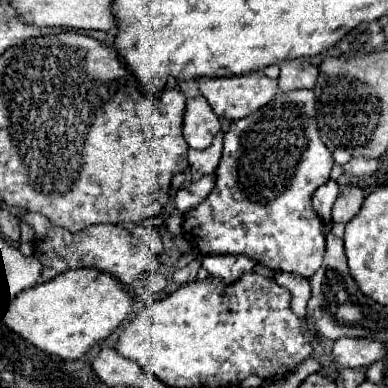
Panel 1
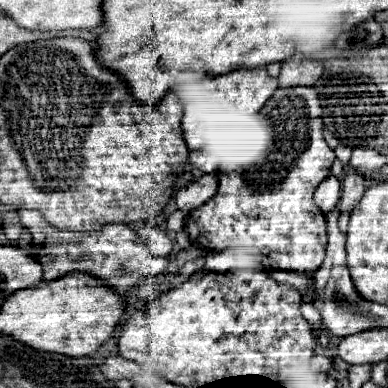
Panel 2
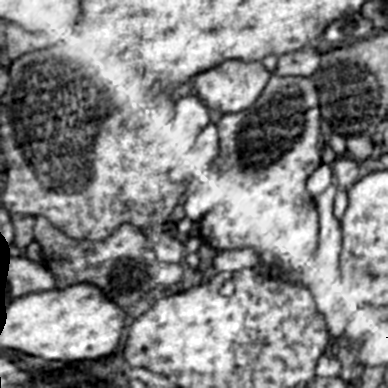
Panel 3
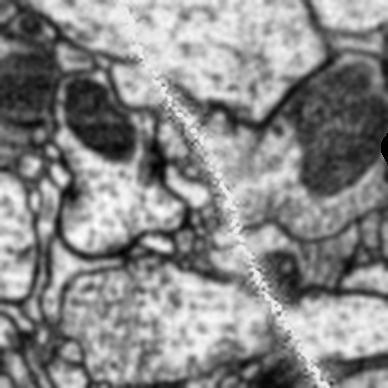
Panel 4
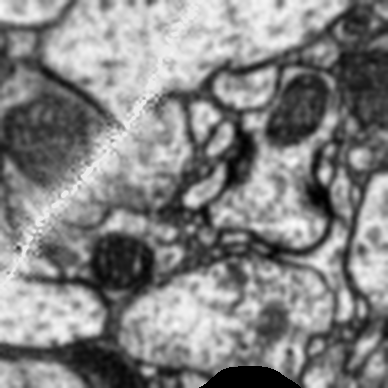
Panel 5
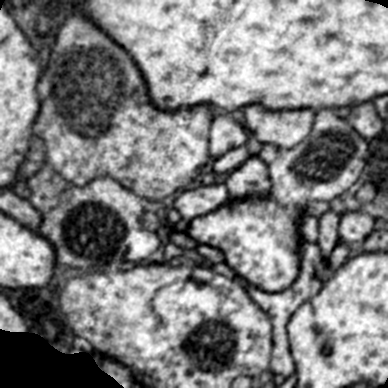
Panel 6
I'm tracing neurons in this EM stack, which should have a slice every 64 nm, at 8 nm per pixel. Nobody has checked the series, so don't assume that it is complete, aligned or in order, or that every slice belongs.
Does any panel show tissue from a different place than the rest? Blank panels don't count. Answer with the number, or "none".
none

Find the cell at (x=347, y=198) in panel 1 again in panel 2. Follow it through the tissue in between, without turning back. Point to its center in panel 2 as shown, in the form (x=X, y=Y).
(x=354, y=185)

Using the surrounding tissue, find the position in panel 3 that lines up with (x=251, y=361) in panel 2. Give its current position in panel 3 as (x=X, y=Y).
(x=259, y=367)

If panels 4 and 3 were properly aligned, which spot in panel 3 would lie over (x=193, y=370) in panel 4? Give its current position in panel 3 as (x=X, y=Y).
(x=199, y=382)

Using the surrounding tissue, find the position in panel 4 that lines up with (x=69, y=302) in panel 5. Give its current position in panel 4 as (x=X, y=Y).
(x=325, y=316)

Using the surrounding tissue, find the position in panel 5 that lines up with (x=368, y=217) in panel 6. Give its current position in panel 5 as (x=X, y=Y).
(x=368, y=138)

